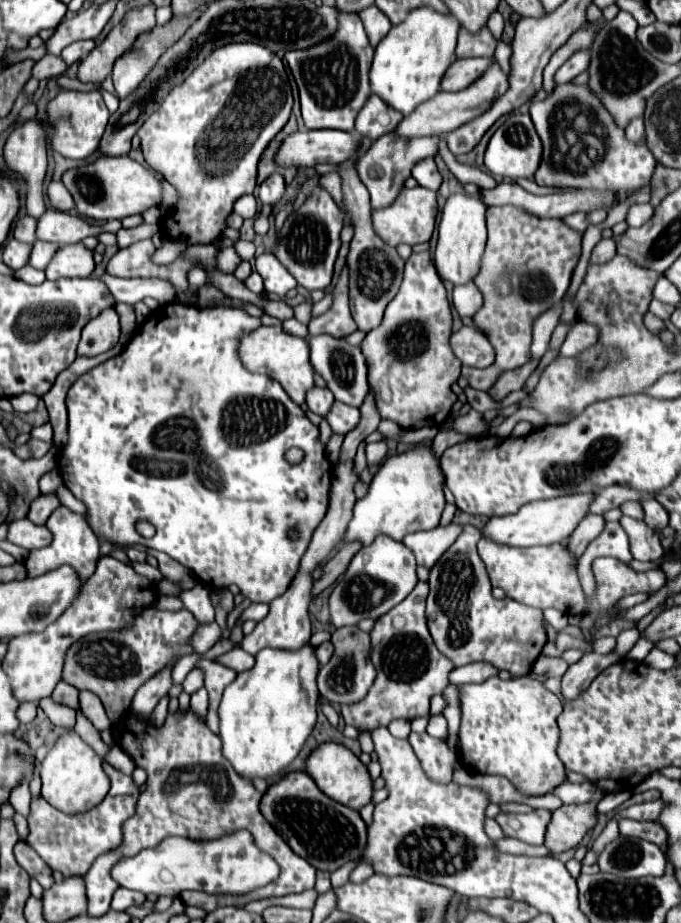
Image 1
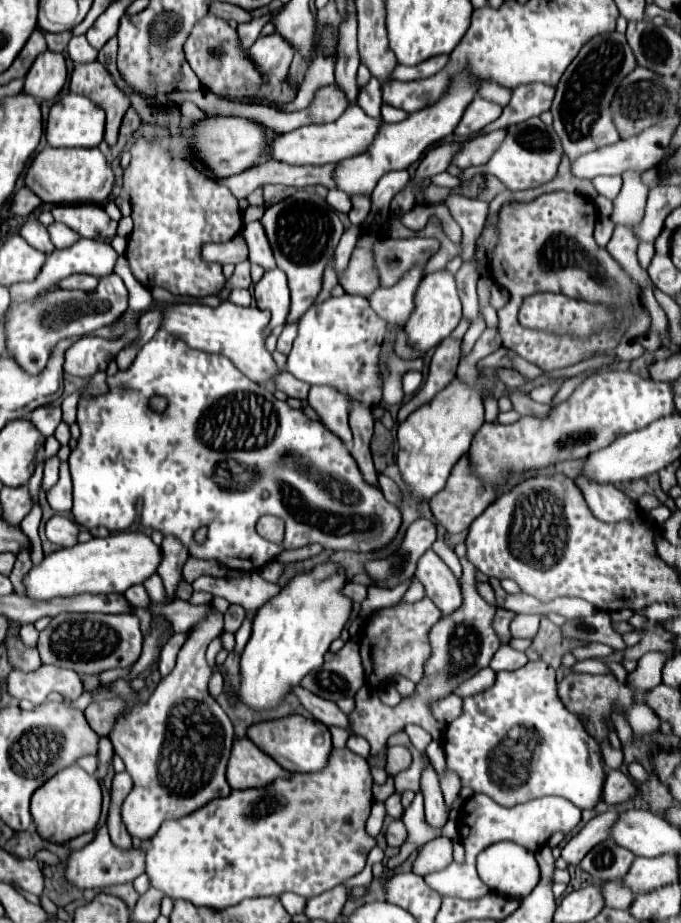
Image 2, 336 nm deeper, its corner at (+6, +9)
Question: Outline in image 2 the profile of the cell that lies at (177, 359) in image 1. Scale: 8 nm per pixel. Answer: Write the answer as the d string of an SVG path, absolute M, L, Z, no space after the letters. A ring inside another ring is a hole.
M159 330L139 350L139 354L137 354L135 362L129 366L129 370L117 372L115 376L107 378L107 384L109 384L107 394L103 394L99 398L93 398L93 400L83 398L79 402L77 424L81 428L81 438L77 442L77 448L69 456L69 466L71 466L71 476L73 476L73 516L75 516L77 524L81 524L85 528L105 526L109 532L123 532L123 530L129 530L133 524L139 524L143 528L161 530L165 536L167 534L177 536L189 548L191 556L217 560L217 562L225 564L227 568L241 570L241 572L255 572L263 564L277 558L281 550L293 550L293 548L301 548L301 546L307 546L307 544L313 544L313 542L321 544L323 548L331 548L331 550L375 552L375 550L381 550L381 548L385 548L387 544L391 544L395 540L395 536L397 536L397 532L401 528L401 512L399 512L399 508L395 504L387 502L383 492L377 486L369 486L361 478L361 472L357 470L357 462L353 462L351 452L347 450L347 446L333 432L329 432L321 422L309 420L301 410L293 410L293 408L287 406L287 402L277 400L271 390L255 392L257 390L255 382L245 378L245 374L241 374L233 366L233 362L223 358L221 354L207 354L207 352L201 352L201 350L193 350L185 342L181 342L179 338L171 338L171 334ZM153 396L163 396L167 400L165 412L153 412L153 408L149 404ZM247 466L253 466L259 472L259 478L245 478L243 470ZM265 514L277 516L277 518L281 518L285 522L285 540L283 540L283 544L273 544L273 542L269 542L269 540L265 540L265 538L261 538L257 534L255 524ZM201 526L207 526L205 542L195 540L195 532Z

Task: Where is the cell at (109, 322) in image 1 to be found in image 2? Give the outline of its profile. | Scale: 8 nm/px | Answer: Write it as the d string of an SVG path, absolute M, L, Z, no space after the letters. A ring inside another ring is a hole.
M85 336L75 342L65 354L65 372L79 378L91 378L99 370L107 370L111 358L121 350L119 342L109 342L105 338Z

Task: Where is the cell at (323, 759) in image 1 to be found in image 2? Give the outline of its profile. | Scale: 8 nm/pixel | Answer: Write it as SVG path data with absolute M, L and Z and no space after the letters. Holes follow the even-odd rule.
M297 714L277 718L277 720L265 720L251 724L247 728L247 738L253 740L253 744L263 750L265 754L273 756L273 760L289 772L317 772L327 766L329 752L333 748L329 728L317 720L309 720Z

